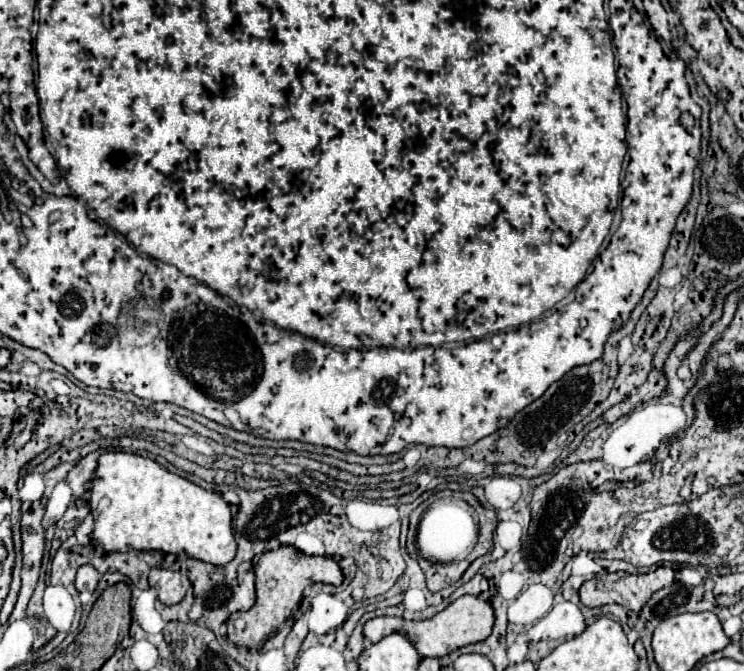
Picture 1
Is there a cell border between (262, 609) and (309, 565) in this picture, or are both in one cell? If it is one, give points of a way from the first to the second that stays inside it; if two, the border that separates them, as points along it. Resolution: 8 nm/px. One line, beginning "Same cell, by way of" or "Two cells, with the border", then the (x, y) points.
Same cell, by way of (283, 585)

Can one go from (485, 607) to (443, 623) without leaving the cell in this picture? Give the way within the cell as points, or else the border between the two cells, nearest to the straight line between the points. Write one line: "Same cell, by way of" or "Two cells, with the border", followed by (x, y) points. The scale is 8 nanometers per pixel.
Same cell, by way of (464, 612)

